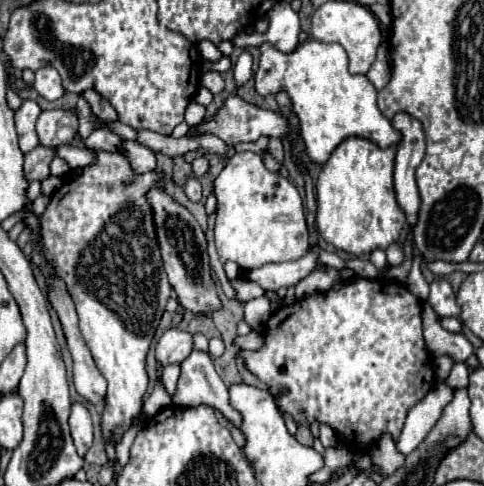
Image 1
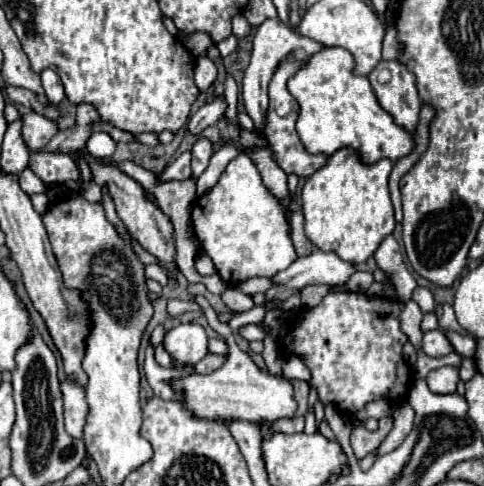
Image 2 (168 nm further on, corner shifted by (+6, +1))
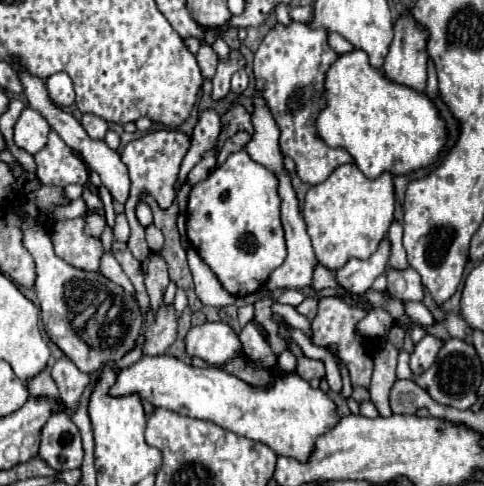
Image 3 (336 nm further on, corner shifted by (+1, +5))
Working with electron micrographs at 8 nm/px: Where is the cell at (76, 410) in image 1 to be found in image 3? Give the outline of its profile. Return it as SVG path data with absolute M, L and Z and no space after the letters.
M60 358L60 360L54 362L52 376L54 376L56 384L58 384L62 402L66 404L68 412L74 414L78 410L78 406L80 406L82 392L90 384L90 376L80 372L68 358Z

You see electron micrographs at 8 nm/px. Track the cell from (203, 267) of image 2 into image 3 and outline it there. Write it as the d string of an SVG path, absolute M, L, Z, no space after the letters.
M116 214L116 226L114 226L114 238L118 242L128 242L130 238L130 226L128 226L128 220L126 220L126 214Z

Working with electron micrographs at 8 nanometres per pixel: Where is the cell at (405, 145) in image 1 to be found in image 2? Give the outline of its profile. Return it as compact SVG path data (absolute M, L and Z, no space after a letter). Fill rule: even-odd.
M381 60L377 68L369 74L369 82L383 110L387 110L399 126L403 126L409 132L415 132L415 126L419 122L421 98L417 98L413 72L409 72L407 66L401 62ZM381 70L389 70L389 82L379 82Z

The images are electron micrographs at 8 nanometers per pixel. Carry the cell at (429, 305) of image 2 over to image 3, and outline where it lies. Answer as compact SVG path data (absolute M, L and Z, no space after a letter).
M412 268L408 270L388 270L388 292L398 298L398 300L412 300L412 302L422 302L424 300L424 284Z

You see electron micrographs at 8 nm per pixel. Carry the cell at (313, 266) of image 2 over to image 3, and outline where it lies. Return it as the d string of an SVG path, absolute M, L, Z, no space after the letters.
M382 240L378 250L368 260L348 260L338 272L334 272L336 282L352 292L370 290L376 276L386 272L386 262L390 254L390 242Z

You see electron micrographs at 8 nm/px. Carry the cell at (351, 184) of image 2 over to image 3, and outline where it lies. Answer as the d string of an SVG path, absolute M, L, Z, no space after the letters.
M354 164L338 166L324 182L314 184L306 192L302 208L318 262L330 270L338 270L350 258L364 260L372 256L394 222L394 206L396 198L390 172L368 180Z

